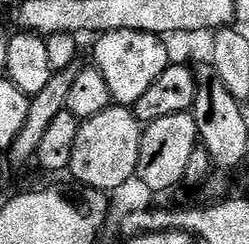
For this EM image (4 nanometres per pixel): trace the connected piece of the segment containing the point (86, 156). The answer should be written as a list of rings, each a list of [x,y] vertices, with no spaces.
[[[113,106],[102,110],[102,114],[94,114],[94,118],[81,123],[78,138],[74,138],[74,154],[68,163],[70,173],[88,188],[112,192],[136,176],[143,137],[144,128],[131,107]]]

